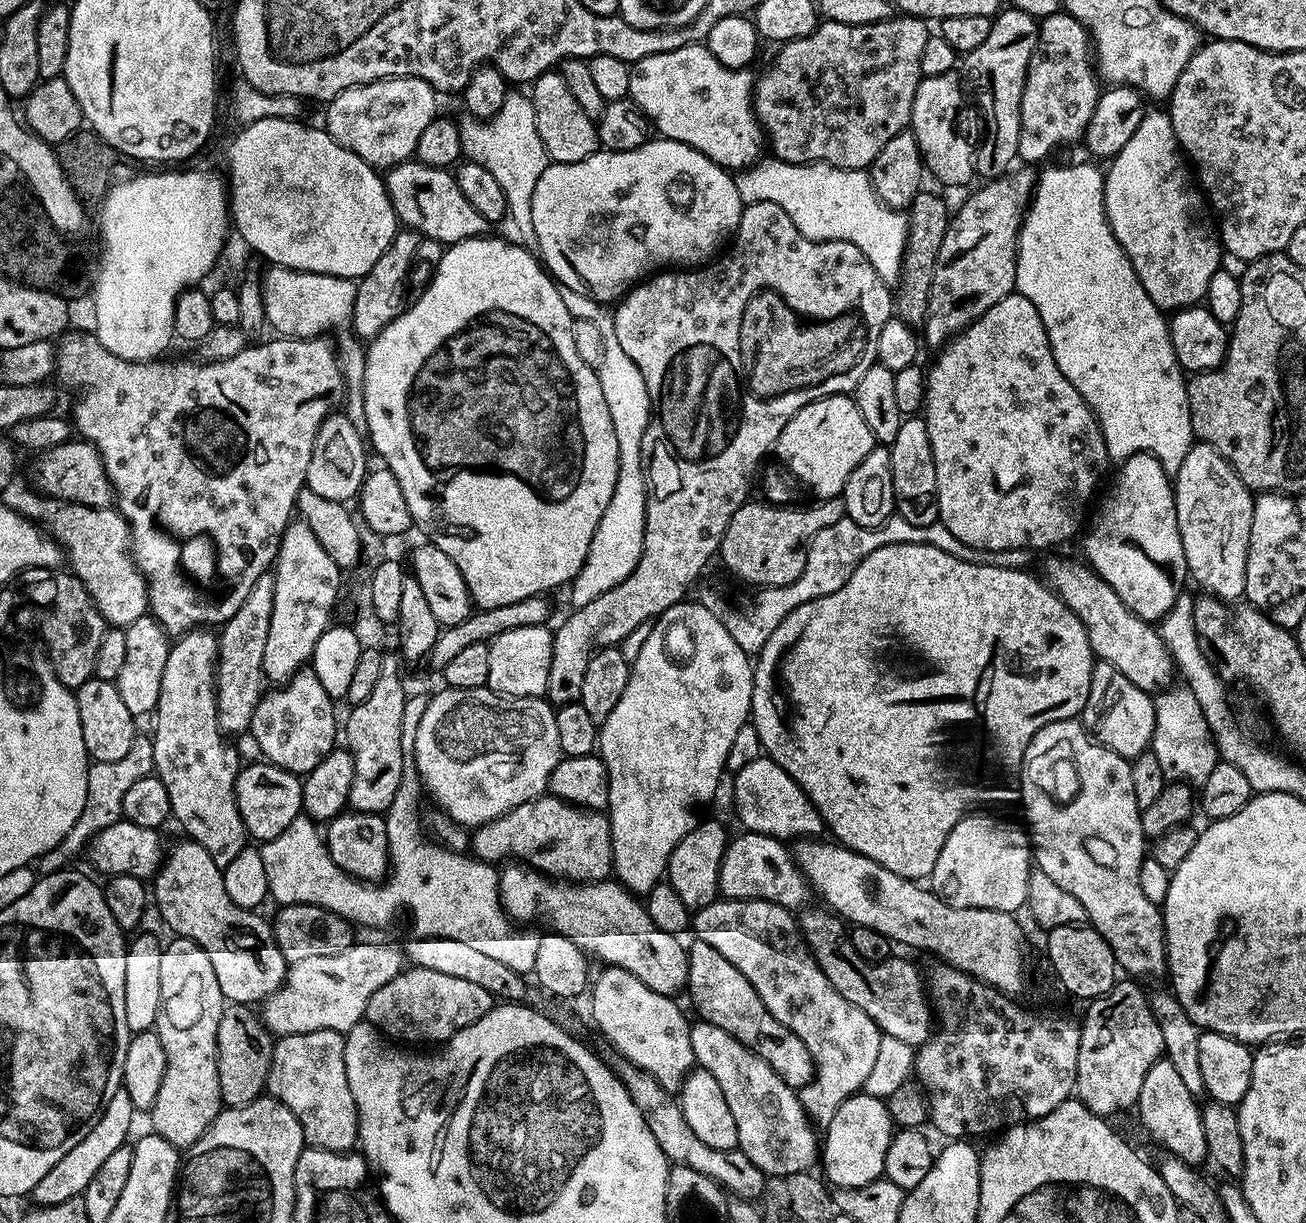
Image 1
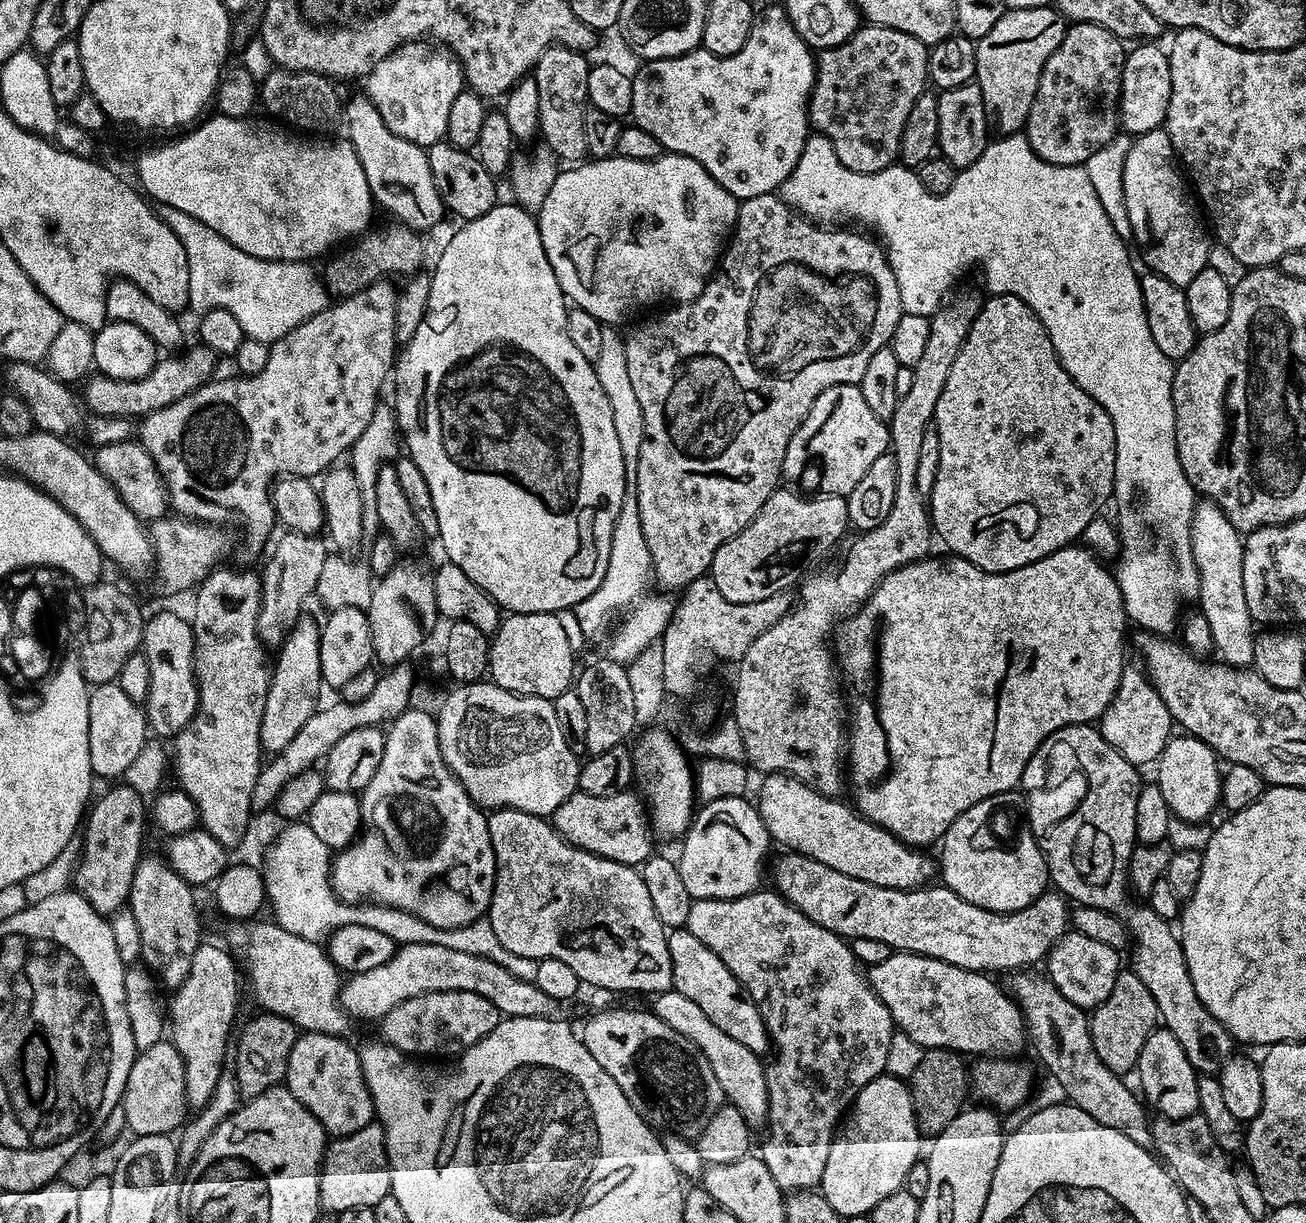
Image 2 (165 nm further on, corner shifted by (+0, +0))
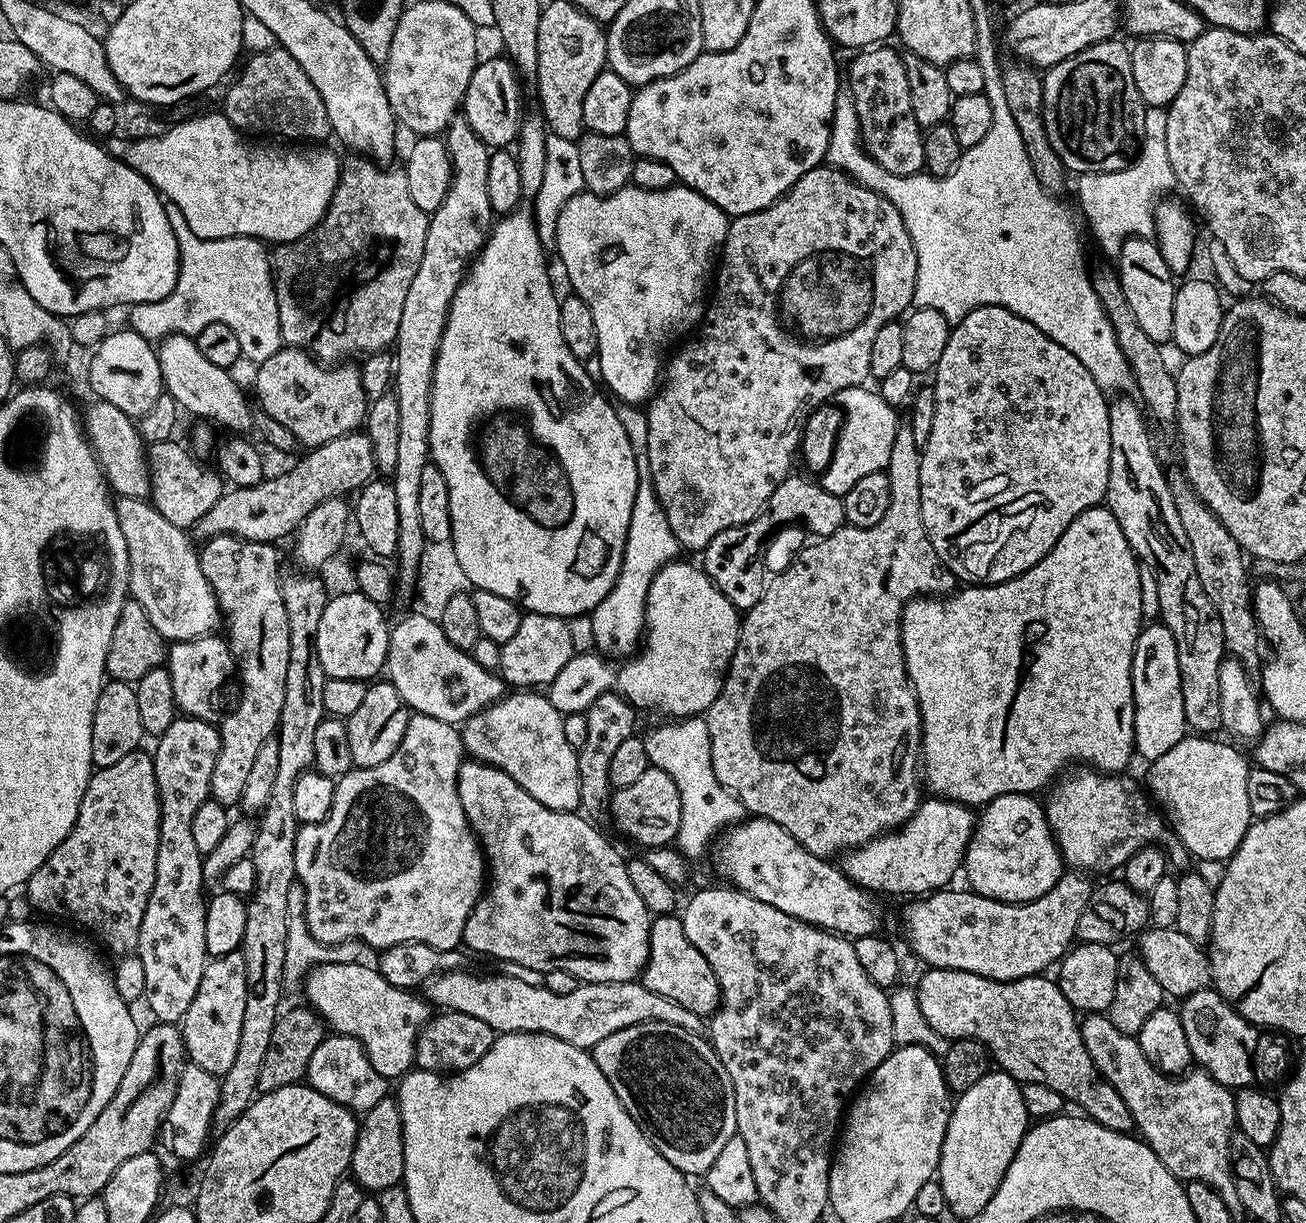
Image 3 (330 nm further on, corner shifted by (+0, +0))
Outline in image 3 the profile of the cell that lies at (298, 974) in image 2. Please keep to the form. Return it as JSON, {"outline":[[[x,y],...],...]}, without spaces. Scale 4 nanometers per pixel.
{"outline":[[[368,962],[317,964],[304,977],[302,989],[308,999],[307,1007],[317,1012],[333,1033],[354,1037],[366,1050],[374,1070],[392,1082],[415,1065],[416,1039],[430,1019],[430,1005],[415,991],[390,986],[379,967],[370,965]]]}

